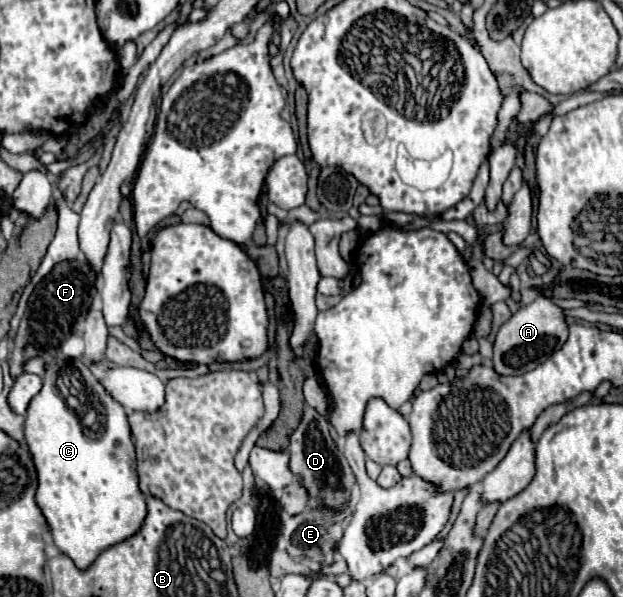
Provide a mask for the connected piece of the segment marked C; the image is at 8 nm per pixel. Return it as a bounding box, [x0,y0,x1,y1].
[25,358,147,570]

